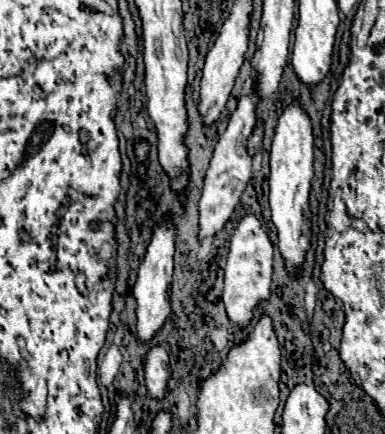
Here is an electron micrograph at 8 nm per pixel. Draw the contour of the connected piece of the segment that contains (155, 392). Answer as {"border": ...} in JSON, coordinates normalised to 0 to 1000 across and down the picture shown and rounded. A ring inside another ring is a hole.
{"border":[[[403,795],[382,809],[377,832],[371,832],[371,859],[377,859],[377,882],[387,906],[413,919],[429,910],[434,896],[434,873],[444,864],[439,850],[439,823],[434,809],[418,795]]]}

